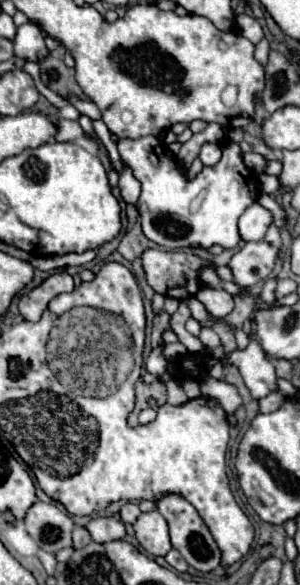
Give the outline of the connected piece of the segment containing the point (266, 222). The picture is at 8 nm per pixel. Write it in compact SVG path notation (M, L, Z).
M254 202L252 206L246 208L246 212L240 216L240 222L238 222L242 240L246 240L246 242L262 240L264 234L266 234L266 228L270 226L270 222L272 222L270 210L266 210L258 202Z

